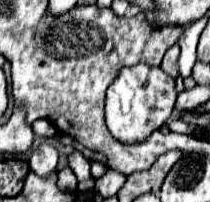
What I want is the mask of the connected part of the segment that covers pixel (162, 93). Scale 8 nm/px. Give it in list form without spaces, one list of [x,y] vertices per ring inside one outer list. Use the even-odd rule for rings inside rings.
[[[147,64],[127,66],[125,70],[119,72],[119,76],[107,90],[105,100],[107,128],[113,134],[113,138],[117,138],[123,144],[143,142],[149,134],[153,134],[167,122],[167,118],[173,112],[175,98],[177,98],[175,80],[161,68],[153,68]]]

